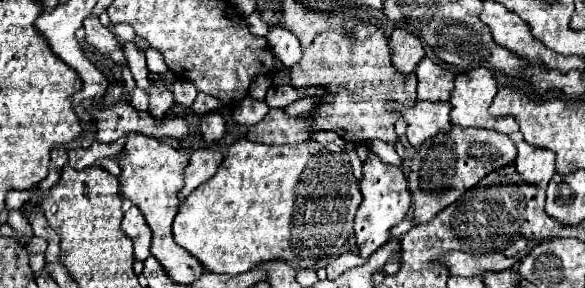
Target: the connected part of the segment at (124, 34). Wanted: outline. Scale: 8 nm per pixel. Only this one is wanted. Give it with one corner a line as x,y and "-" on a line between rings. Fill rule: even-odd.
110,24
110,30
120,38
120,40
124,40
124,42
134,42
134,30
132,30
132,26
130,24

